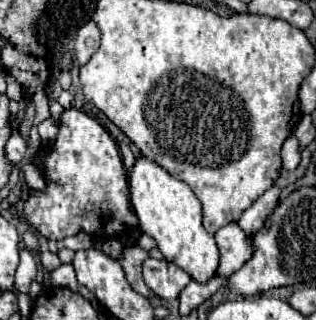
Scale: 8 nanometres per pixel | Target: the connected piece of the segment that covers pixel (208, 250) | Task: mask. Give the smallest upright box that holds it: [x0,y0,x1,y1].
[129,157,219,283]

